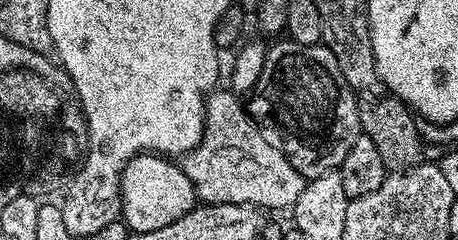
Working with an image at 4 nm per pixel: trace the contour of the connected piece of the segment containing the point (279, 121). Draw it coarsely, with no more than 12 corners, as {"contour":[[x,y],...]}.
{"contour":[[326,47],[266,50],[249,116],[308,181],[362,134]]}

